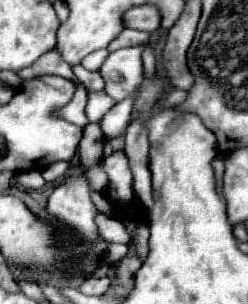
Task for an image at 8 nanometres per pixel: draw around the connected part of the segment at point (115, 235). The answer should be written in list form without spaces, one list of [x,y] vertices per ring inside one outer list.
[[[97,214],[97,228],[99,228],[99,234],[109,242],[119,242],[119,244],[131,242],[129,232],[125,230],[125,226],[119,218],[109,218],[105,214]]]

